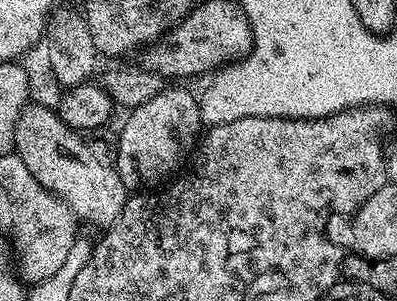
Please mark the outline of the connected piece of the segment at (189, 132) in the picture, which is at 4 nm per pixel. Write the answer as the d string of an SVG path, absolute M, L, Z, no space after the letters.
M165 87L161 92L149 99L148 103L143 103L141 107L132 110L128 115L123 127L119 129L119 139L115 148L113 168L118 172L118 177L122 185L129 191L139 191L149 187L165 177L169 176L194 148L198 137L203 129L200 119L200 105L196 94L181 87Z

